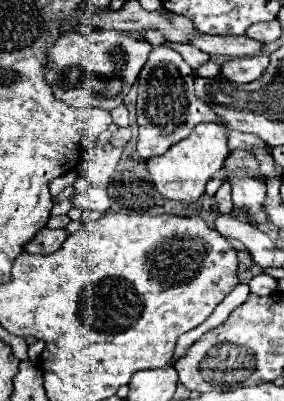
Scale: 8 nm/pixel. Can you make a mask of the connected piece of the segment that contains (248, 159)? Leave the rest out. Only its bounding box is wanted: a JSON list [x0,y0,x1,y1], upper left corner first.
[225,148,267,182]

